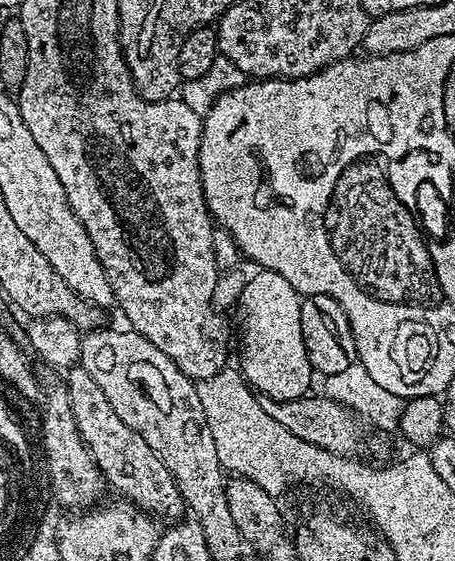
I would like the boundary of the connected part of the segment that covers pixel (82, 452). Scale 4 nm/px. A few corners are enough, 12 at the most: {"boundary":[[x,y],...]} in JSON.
{"boundary":[[67,388],[42,401],[58,504],[87,511],[106,490]]}

